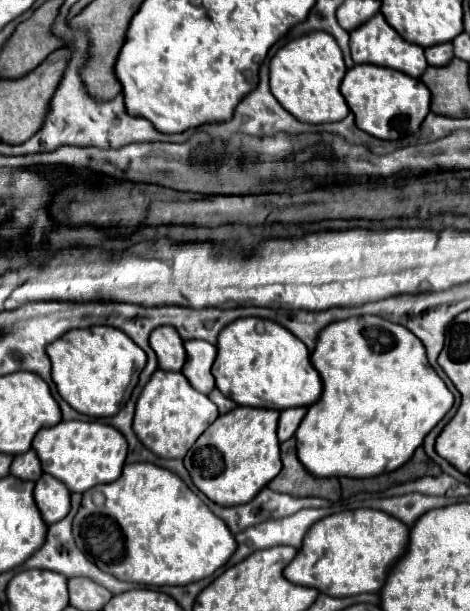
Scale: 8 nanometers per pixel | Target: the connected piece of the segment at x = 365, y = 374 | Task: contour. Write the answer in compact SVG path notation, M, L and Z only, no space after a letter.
M368 314L328 324L320 330L310 360L318 370L324 388L320 400L308 406L308 412L296 430L296 448L300 462L314 476L370 478L400 468L412 458L424 436L454 404L452 392L428 364L424 344L412 336L408 328L384 320L382 316Z

